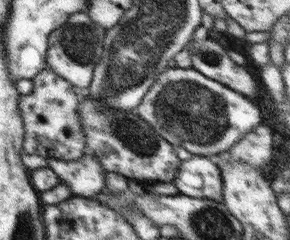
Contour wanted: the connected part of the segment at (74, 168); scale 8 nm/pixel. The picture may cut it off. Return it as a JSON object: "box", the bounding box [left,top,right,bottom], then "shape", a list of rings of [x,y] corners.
{"box":[46,151,107,198],"shape":[[[85,151],[76,162],[54,162],[46,158],[48,167],[67,184],[72,197],[95,198],[105,186],[107,170],[97,162],[94,151]]]}

